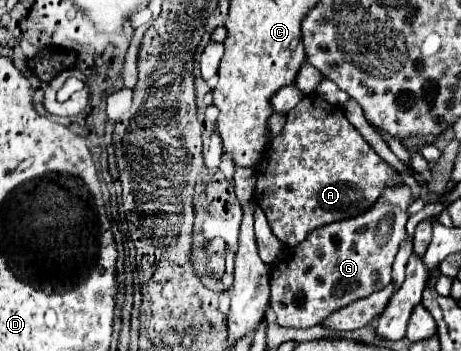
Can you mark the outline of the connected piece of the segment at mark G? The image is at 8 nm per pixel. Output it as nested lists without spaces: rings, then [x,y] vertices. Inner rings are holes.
[[[396,186],[362,216],[314,228],[304,242],[288,248],[288,256],[284,250],[270,270],[270,308],[276,312],[276,322],[280,326],[310,328],[320,324],[320,318],[326,318],[332,310],[386,288],[394,256],[406,236],[410,194],[408,186]],[[388,210],[394,212],[394,222]]]

